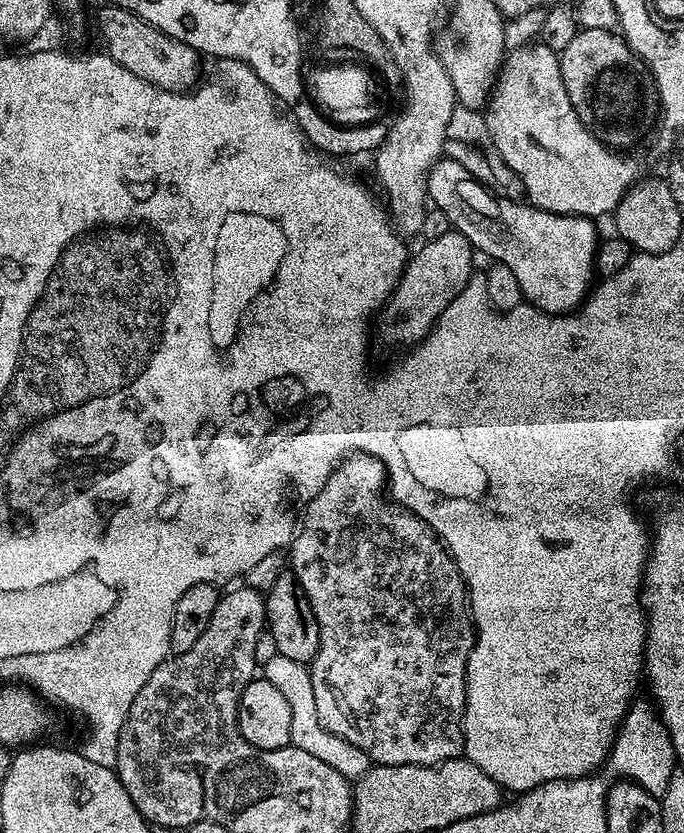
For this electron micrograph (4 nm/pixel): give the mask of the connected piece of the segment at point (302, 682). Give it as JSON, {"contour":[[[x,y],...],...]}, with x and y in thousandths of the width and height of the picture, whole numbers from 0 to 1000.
{"contour":[[[404,786],[395,790],[395,795],[383,798],[383,812],[385,815],[401,819],[401,824],[406,824],[408,831],[418,837],[418,844],[424,848],[425,897],[447,900],[447,905],[459,905],[459,910],[477,915],[477,920],[488,920],[494,929],[510,934],[525,934],[538,926],[541,914],[537,905],[523,900],[523,896],[482,881],[482,876],[477,876],[471,867],[465,867],[465,851],[459,848],[456,808],[446,798]]]}

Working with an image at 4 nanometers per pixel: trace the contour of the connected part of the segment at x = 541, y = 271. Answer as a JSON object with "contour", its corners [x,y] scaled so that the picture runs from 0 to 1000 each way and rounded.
{"contour":[[[645,190],[626,206],[627,241],[640,252],[646,252],[652,262],[658,262],[662,275],[684,287],[697,304],[709,303],[715,313],[740,319],[749,325],[751,334],[757,334],[757,343],[763,343],[763,353],[770,364],[791,370],[794,375],[841,375],[854,364],[868,341],[865,331],[868,333],[874,297],[873,265],[858,259],[827,259],[778,252],[773,253],[772,274],[765,274],[757,261],[737,259],[738,246],[713,230],[716,229],[708,221],[693,215],[687,205],[667,193]]]}

